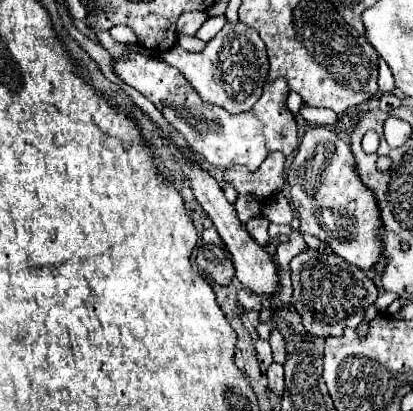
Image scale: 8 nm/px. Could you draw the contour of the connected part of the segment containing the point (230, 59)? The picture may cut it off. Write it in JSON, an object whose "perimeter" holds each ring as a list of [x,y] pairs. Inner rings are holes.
{"perimeter":[[[242,22],[226,24],[200,54],[192,54],[180,46],[174,46],[162,54],[162,60],[178,68],[204,102],[222,106],[230,114],[250,110],[258,102],[268,76],[268,56],[264,42],[256,30],[244,26]]]}

